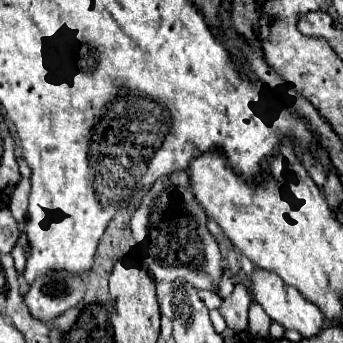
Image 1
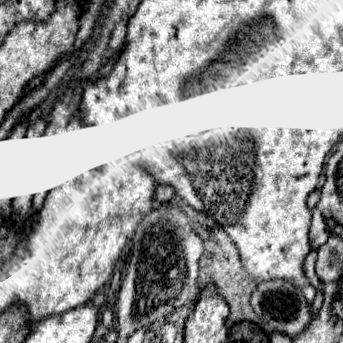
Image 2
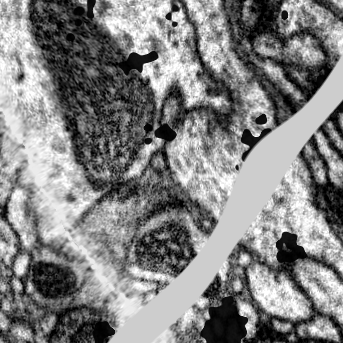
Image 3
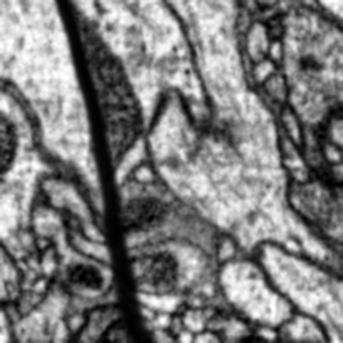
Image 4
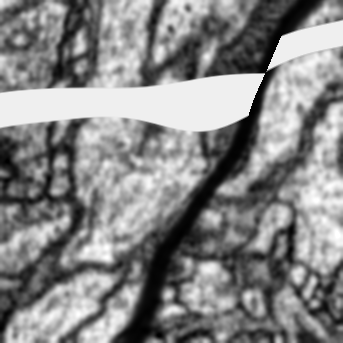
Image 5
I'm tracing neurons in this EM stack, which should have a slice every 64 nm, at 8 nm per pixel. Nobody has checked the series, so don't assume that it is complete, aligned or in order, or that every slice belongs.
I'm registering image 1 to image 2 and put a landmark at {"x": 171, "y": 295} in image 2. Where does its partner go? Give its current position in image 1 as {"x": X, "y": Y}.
{"x": 168, "y": 269}

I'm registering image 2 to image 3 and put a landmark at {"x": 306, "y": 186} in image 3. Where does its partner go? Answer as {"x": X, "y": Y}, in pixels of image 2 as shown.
{"x": 56, "y": 205}

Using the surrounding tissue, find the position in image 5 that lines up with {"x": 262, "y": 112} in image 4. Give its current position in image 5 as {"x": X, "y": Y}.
{"x": 85, "y": 129}

